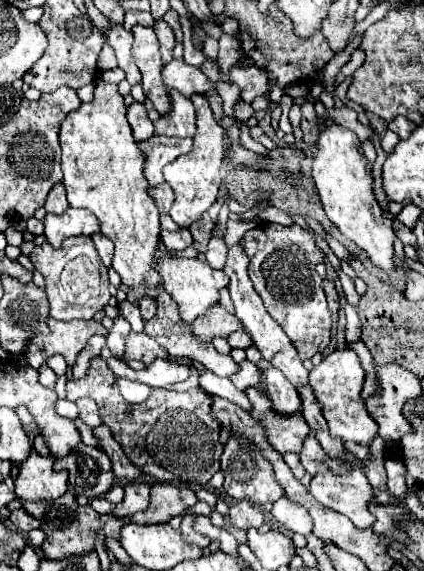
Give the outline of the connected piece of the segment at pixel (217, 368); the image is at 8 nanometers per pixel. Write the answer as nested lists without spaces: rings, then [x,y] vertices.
[[[162,289],[160,295],[158,295],[158,313],[156,313],[156,317],[154,317],[150,323],[146,323],[144,331],[146,331],[146,335],[150,335],[160,347],[164,347],[170,357],[188,357],[188,359],[192,359],[192,361],[202,363],[206,369],[214,371],[214,373],[220,375],[220,377],[230,377],[232,373],[236,373],[236,371],[240,369],[238,363],[234,363],[234,359],[232,359],[230,355],[218,353],[210,341],[200,343],[200,339],[194,335],[192,327],[180,319],[178,305],[172,301],[172,297],[170,297],[164,289]]]

